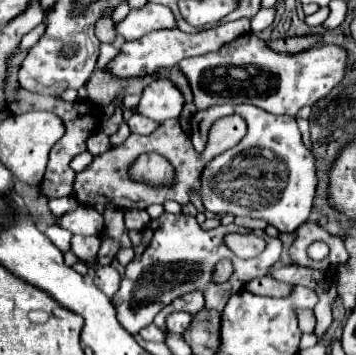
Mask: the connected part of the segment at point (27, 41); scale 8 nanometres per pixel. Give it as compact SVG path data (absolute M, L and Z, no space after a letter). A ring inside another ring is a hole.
M41 23L39 29L35 27L31 33L27 33L27 35L21 39L21 49L23 49L23 47L31 47L31 45L35 45L35 43L39 41L39 37L43 35L43 31L45 31L45 23Z

